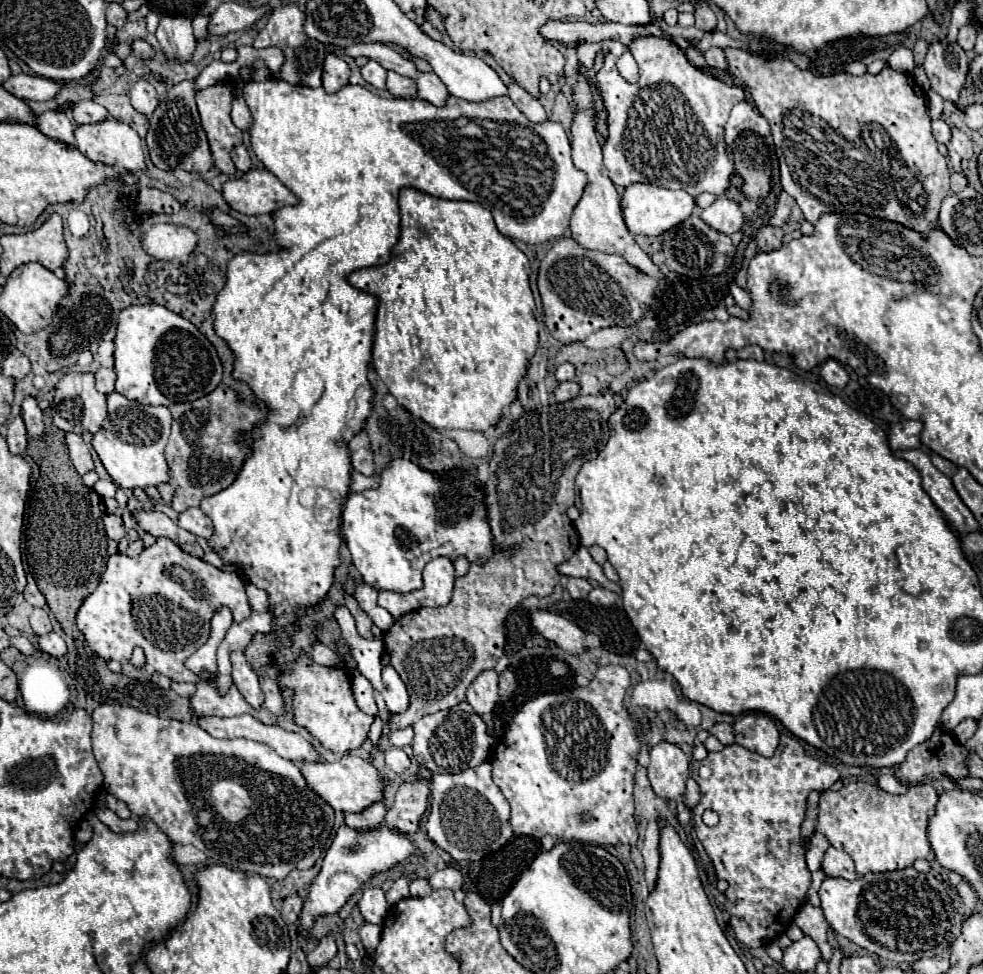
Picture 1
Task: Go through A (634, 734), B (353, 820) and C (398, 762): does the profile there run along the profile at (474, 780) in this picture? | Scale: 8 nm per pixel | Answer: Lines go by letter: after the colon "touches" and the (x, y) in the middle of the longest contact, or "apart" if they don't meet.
A: touches (503, 795)
B: apart
C: apart

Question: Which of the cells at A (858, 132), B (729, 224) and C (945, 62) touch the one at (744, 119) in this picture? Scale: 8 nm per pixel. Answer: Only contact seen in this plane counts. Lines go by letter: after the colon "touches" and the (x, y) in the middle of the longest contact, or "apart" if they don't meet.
A: touches (763, 117)
B: apart
C: apart

